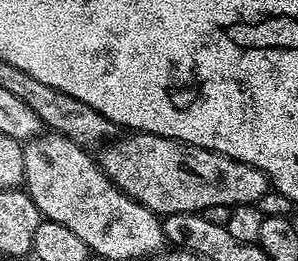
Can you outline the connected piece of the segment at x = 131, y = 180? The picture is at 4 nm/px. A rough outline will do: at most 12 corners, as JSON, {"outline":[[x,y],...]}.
{"outline":[[151,133],[96,161],[159,215],[257,205],[256,167]]}

